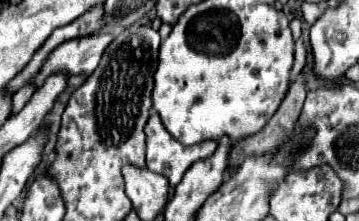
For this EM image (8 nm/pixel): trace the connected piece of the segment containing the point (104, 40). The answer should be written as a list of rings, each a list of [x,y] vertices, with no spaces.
[[[99,33],[91,37],[77,37],[61,43],[45,61],[43,69],[33,77],[33,83],[39,87],[45,77],[55,71],[67,71],[69,75],[93,73],[101,61],[103,51],[115,39],[111,33]]]

